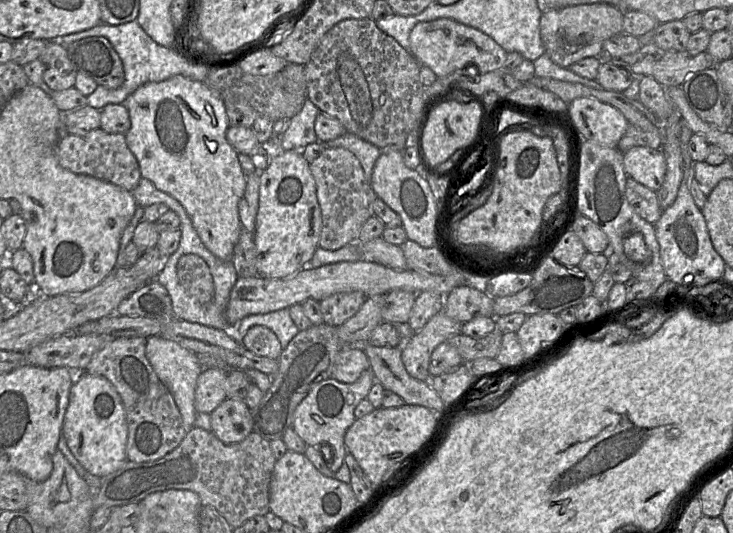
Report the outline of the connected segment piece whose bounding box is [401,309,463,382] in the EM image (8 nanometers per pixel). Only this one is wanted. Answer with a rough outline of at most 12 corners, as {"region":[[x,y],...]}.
{"region":[[443,309],[401,345],[408,374],[430,382],[434,349],[461,334]]}

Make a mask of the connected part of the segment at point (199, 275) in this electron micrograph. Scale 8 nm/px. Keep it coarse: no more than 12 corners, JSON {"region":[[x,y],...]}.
{"region":[[181,256],[177,276],[185,292],[202,304],[215,287],[208,264]]}

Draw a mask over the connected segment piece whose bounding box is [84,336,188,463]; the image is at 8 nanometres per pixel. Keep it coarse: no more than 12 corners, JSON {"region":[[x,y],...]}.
{"region":[[117,337],[84,370],[119,394],[127,461],[164,457],[188,433],[146,358]]}

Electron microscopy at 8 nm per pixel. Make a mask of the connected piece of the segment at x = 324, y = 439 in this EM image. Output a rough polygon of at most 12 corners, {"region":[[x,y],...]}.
{"region":[[375,383],[316,384],[295,409],[292,428],[307,446],[328,449],[337,472],[357,405]]}

